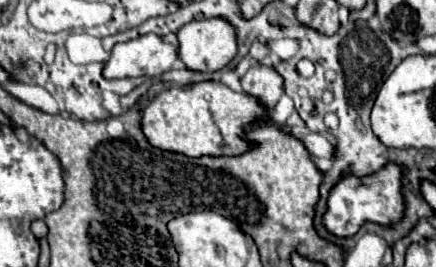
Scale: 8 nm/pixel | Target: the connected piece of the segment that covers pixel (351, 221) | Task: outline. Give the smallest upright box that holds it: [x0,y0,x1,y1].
[325,164,405,236]

